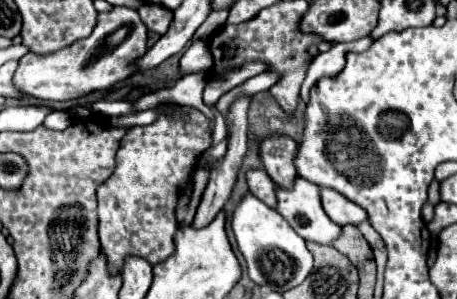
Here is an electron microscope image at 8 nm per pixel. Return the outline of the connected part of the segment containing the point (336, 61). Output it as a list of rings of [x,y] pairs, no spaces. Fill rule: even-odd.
[[[363,37],[351,43],[337,43],[333,45],[329,51],[317,55],[311,65],[307,67],[307,75],[303,81],[303,89],[301,89],[301,99],[307,103],[309,101],[309,89],[321,79],[321,77],[335,77],[343,67],[345,67],[345,57],[347,53],[355,51],[355,53],[363,53],[371,47],[371,39]]]

